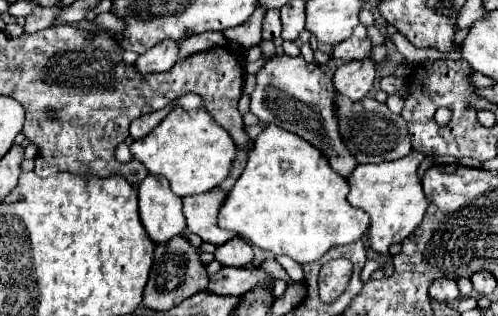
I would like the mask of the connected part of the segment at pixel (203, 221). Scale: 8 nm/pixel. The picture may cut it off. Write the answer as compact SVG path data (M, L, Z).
M214 188L200 196L182 198L184 202L184 218L186 218L186 232L198 234L204 242L222 246L232 236L230 230L222 230L218 226L218 210L222 208L222 200L226 200L226 190Z

